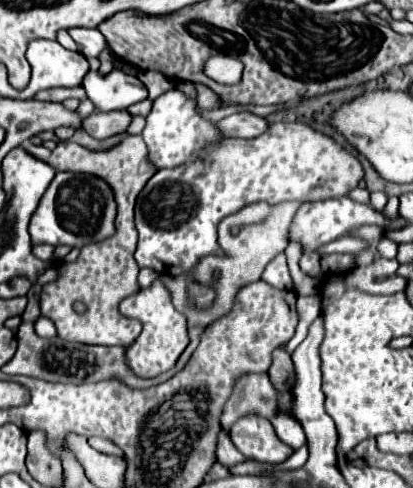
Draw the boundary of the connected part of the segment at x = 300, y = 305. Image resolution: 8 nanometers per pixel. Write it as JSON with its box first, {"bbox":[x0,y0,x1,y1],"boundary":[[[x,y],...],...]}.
{"bbox":[285,295,321,353],"boundary":[[[313,295],[313,297],[299,297],[297,299],[297,313],[299,313],[299,325],[297,331],[293,335],[293,339],[285,345],[285,349],[289,353],[295,351],[295,347],[307,337],[307,329],[311,325],[311,321],[321,313],[321,297]]]}

